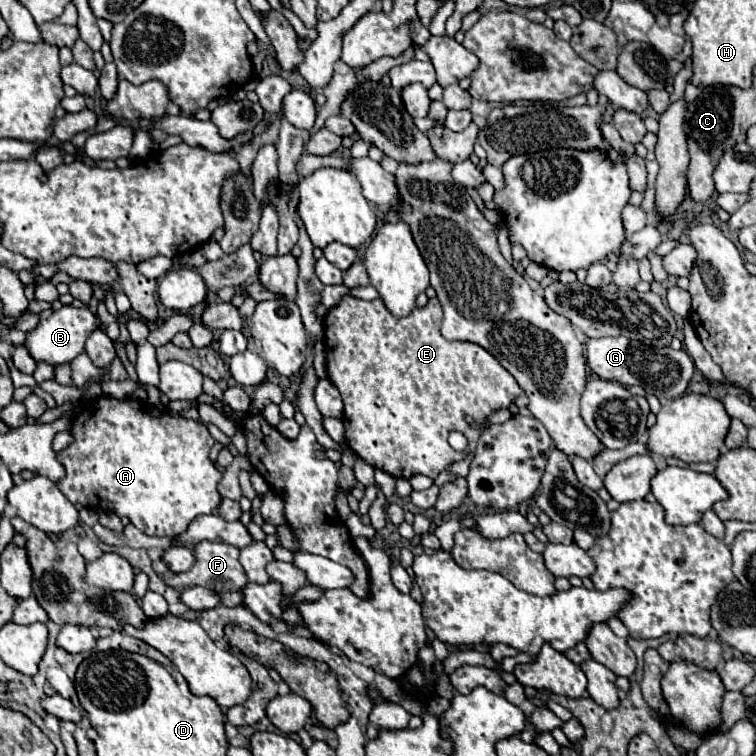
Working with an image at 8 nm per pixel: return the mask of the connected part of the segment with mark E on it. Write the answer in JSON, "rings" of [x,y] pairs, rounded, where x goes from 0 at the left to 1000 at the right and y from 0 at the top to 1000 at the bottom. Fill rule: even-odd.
{"rings":[[[452,393],[452,398],[439,406],[431,419],[429,419],[429,459],[431,459],[431,493],[434,493],[434,501],[444,509],[444,515],[450,517],[452,522],[452,530],[455,530],[455,565],[458,565],[458,586],[460,591],[476,604],[481,607],[487,615],[497,618],[497,620],[505,620],[511,626],[516,626],[519,631],[524,634],[542,634],[545,628],[550,626],[558,626],[558,628],[566,628],[571,634],[579,631],[582,623],[587,623],[595,612],[601,610],[608,610],[608,607],[616,607],[627,594],[630,594],[630,586],[632,586],[632,578],[638,575],[638,560],[646,557],[646,552],[659,544],[659,541],[672,541],[680,528],[685,522],[690,522],[690,515],[688,509],[683,507],[683,501],[646,467],[640,464],[635,456],[627,456],[627,454],[611,454],[611,451],[590,451],[585,443],[582,443],[582,422],[585,422],[585,406],[582,406],[582,398],[574,393],[563,401],[563,406],[550,406],[540,419],[521,419],[505,401],[505,396],[495,396],[495,398],[479,398],[479,396],[471,396],[471,393]],[[614,549],[622,549],[627,554],[627,560],[632,565],[624,565],[614,557]],[[595,570],[611,570],[619,581],[619,594],[614,594],[611,599],[601,597],[595,589],[593,589],[593,573]]]}

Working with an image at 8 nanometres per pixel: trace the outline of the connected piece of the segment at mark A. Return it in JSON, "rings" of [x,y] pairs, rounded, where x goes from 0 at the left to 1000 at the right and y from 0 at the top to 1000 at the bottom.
{"rings":[[[132,522],[127,525],[116,538],[106,541],[98,554],[95,554],[95,565],[93,565],[93,575],[98,578],[95,589],[90,589],[85,597],[77,599],[77,610],[85,615],[87,620],[87,631],[79,634],[74,639],[74,644],[95,663],[95,665],[108,665],[111,671],[119,671],[119,673],[135,673],[135,676],[153,676],[156,684],[169,684],[175,689],[175,694],[180,700],[185,700],[188,705],[193,708],[204,708],[204,710],[230,710],[230,708],[238,708],[246,702],[246,697],[251,694],[254,687],[259,687],[262,681],[270,681],[270,679],[283,679],[286,671],[291,668],[291,652],[288,652],[288,636],[294,634],[294,626],[286,620],[286,615],[278,610],[275,599],[278,599],[278,591],[286,586],[280,581],[280,575],[275,573],[275,565],[265,557],[257,557],[257,554],[230,554],[228,549],[222,546],[214,546],[212,541],[206,538],[198,538],[183,528],[151,528],[151,525],[140,525],[140,522]]]}

